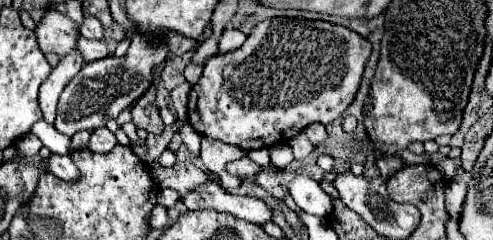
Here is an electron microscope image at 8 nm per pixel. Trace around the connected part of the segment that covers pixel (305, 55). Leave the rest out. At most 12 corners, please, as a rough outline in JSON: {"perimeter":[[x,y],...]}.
{"perimeter":[[263,20],[215,54],[189,124],[243,150],[345,114],[371,44]]}

